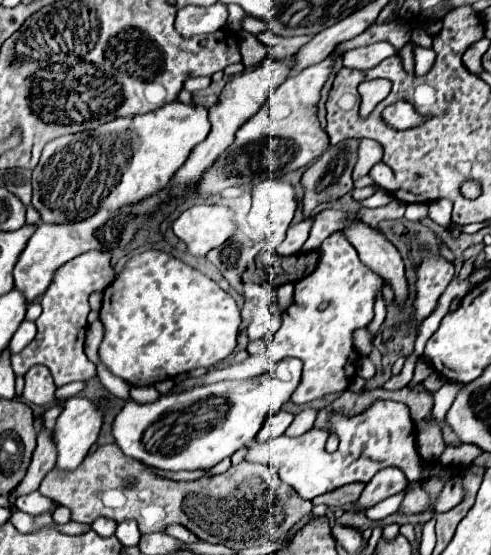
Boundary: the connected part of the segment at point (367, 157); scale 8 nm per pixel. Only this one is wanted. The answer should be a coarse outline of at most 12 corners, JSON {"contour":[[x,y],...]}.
{"contour":[[368,138],[358,144],[352,178],[366,176],[380,162],[380,144]]}

